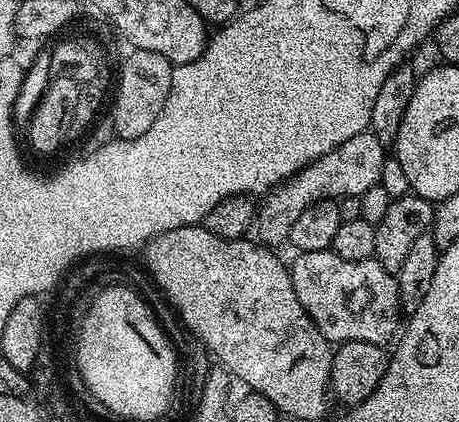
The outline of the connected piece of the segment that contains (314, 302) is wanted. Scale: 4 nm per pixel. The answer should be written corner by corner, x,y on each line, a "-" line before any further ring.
330,250
300,252
294,258
289,264
293,290
297,290
301,306
305,306
324,338
332,342
352,340
386,345
387,339
400,331
399,281
378,260
345,262
345,258

